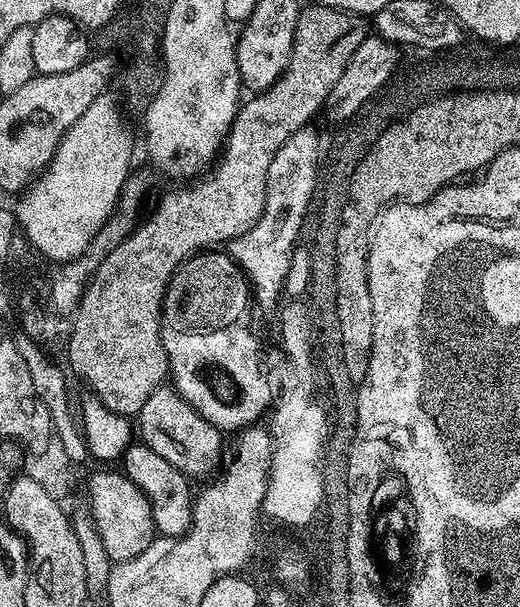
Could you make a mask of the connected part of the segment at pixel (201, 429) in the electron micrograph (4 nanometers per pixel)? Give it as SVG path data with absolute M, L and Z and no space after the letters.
M161 385L142 405L138 416L138 435L143 444L148 446L166 461L176 466L187 477L208 475L220 459L220 438L222 432L201 415L181 397L172 385Z

